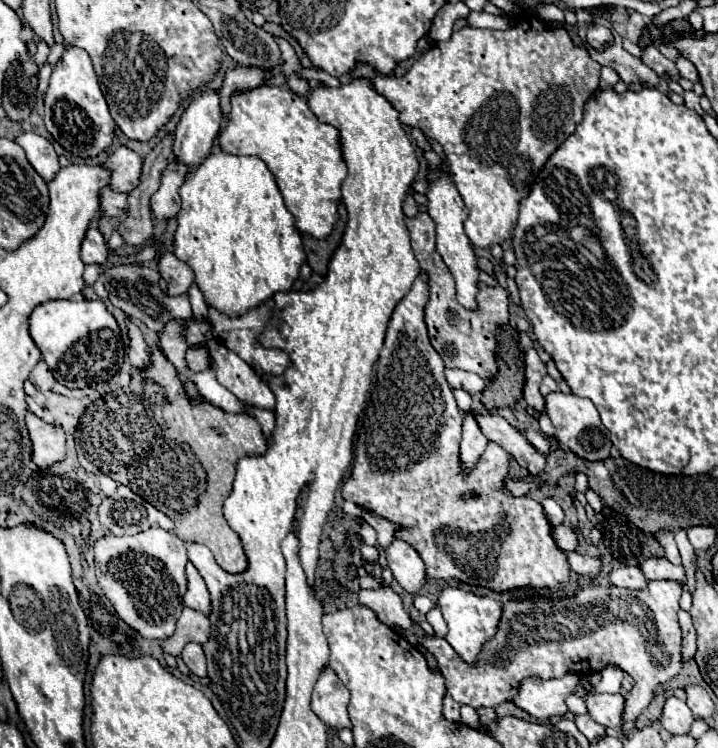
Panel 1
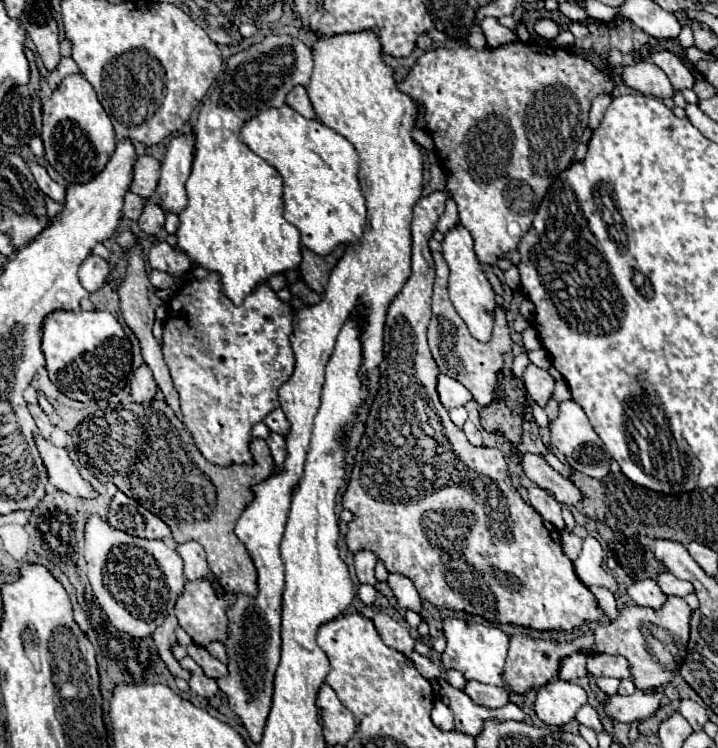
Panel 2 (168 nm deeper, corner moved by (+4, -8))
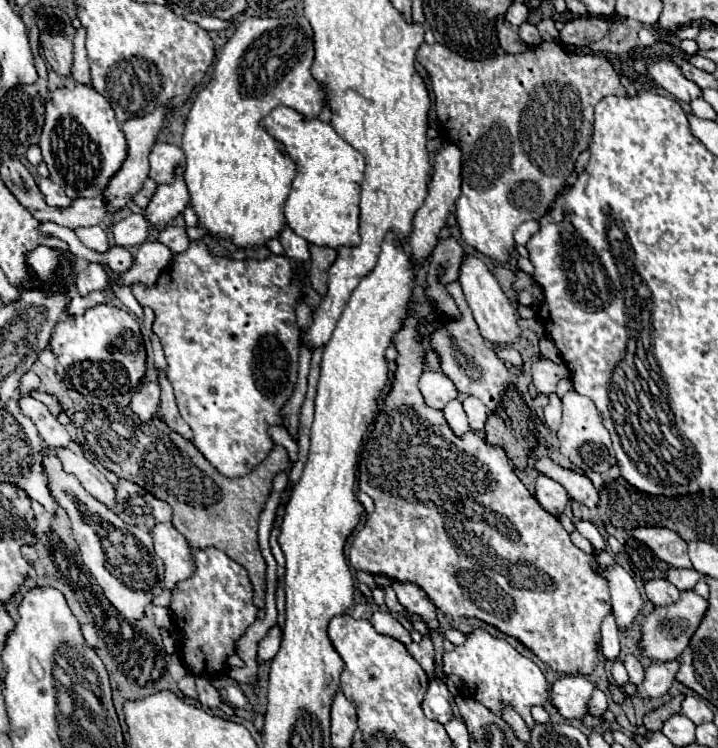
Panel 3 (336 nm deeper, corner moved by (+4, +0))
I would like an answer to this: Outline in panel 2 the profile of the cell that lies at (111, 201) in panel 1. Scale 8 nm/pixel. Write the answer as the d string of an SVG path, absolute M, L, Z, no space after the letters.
M128 192L128 194L124 196L122 214L124 214L126 218L130 218L130 220L136 220L136 218L140 216L140 212L142 212L142 198L136 196L136 194L132 194L132 192Z

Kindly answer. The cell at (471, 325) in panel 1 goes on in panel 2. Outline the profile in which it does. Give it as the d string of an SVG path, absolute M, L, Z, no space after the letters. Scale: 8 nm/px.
M432 252L432 258L434 258L434 264L436 264L436 282L434 282L434 296L432 296L432 318L430 318L430 324L428 324L430 352L432 352L442 374L462 382L470 390L474 400L480 406L486 406L494 398L496 374L502 368L502 356L512 346L510 330L508 330L508 322L506 322L506 312L504 312L502 306L496 306L492 338L488 342L480 342L480 340L472 338L472 334L468 332L466 324L456 314L456 310L454 310L450 298L448 298L448 266L446 266L446 260L442 258L440 252Z

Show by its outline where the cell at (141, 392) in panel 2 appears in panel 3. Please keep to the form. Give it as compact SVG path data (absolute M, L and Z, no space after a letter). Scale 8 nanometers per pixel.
M142 382L134 392L130 408L142 422L150 422L158 412L158 404L160 404L160 386L154 382Z

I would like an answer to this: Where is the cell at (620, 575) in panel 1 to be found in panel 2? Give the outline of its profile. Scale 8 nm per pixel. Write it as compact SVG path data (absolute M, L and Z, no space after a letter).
M638 580L638 582L632 582L626 588L626 592L632 598L632 602L636 602L640 606L658 608L666 600L664 592L658 588L658 584L654 580Z

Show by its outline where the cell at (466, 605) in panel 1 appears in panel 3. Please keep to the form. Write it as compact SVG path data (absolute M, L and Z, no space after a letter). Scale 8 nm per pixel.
M476 630L468 634L466 644L456 646L452 652L442 654L442 678L458 676L462 684L474 692L468 694L476 702L484 704L494 714L502 714L506 706L514 708L528 728L534 728L534 720L530 716L532 706L544 706L550 696L550 686L542 674L542 670L532 662L526 660L518 650L514 650L506 640L494 638L484 630Z

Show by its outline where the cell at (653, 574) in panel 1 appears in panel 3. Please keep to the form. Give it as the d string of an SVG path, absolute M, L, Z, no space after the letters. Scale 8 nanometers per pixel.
M670 568L668 570L668 580L678 588L678 590L694 590L696 582L702 576L696 570L680 570L680 568Z

